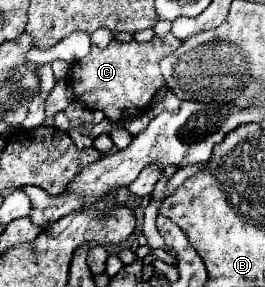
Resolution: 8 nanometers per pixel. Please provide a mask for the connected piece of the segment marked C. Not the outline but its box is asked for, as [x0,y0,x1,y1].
[70,34,182,120]

